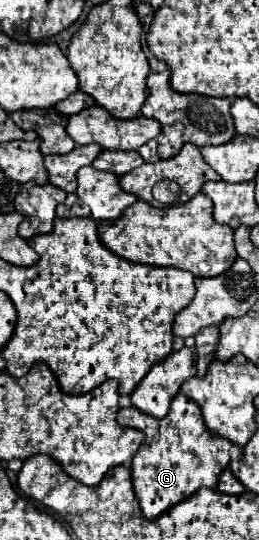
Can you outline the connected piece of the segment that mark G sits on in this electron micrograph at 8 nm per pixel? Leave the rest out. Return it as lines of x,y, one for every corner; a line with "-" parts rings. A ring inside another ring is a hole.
178,394
172,400
170,412
160,420
140,412
134,406
120,408
116,420
120,426
130,426
146,434
144,442
132,458
132,484
142,512
148,520
158,518
162,512
174,504
180,504
202,486
216,488
220,472
228,468
232,458
242,456
240,446
212,434
206,428
198,404
184,394

